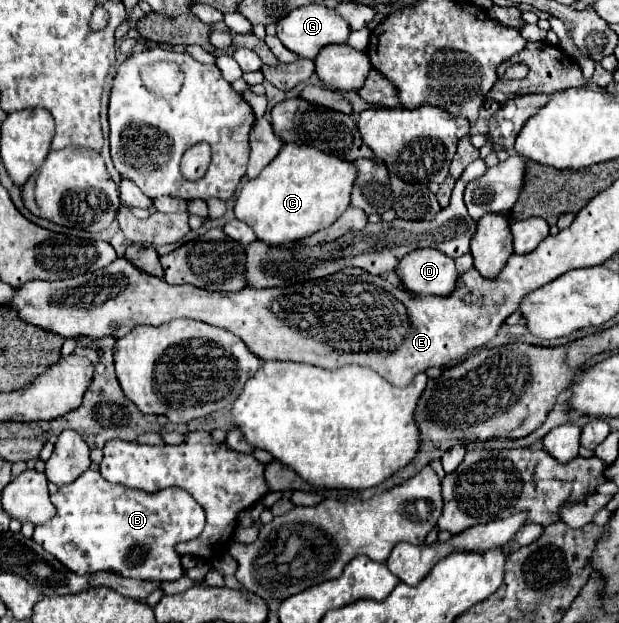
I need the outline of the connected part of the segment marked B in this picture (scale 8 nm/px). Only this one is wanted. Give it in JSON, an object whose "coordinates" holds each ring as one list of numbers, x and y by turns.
{"coordinates":[[88,470,72,484,62,486,52,496,52,504,56,506,56,516,46,524,36,526,32,540,36,540,48,554,56,556,70,572,76,572,80,576,88,572,108,570,126,578,152,582,178,580,184,576,184,570,174,546,178,542,198,538,204,528,204,510,182,488,166,488,156,494,146,494,120,484,110,484,100,476,100,472,94,470]]}

